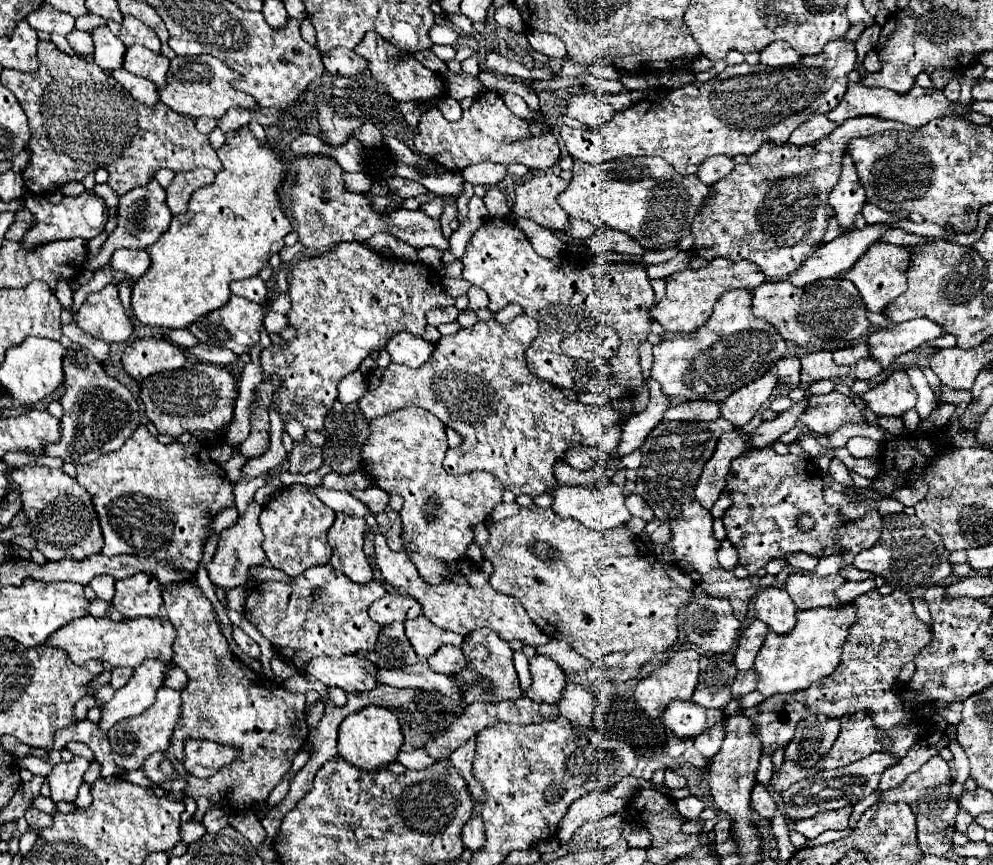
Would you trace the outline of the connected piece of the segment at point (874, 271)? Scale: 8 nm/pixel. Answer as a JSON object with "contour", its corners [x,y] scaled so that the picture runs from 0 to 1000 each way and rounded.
{"contour":[[[882,280],[854,314],[848,317],[848,321],[856,324],[866,335],[866,342],[870,345],[872,356],[876,361],[888,361],[902,342],[906,342],[912,335],[912,319],[918,301],[916,294],[918,294],[918,287],[914,284]]]}

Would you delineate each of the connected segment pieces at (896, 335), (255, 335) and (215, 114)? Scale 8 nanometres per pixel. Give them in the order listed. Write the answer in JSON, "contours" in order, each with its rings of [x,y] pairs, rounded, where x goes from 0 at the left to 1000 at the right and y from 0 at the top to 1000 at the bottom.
{"contours":[[[[922,368],[902,375],[900,379],[878,384],[874,398],[878,402],[878,414],[884,414],[892,425],[906,407],[914,407],[947,388],[951,388],[951,379],[947,375],[937,368]]],[[[232,342],[230,351],[211,361],[209,365],[203,365],[201,370],[197,370],[197,375],[191,377],[191,384],[205,398],[218,398],[218,400],[224,400],[224,402],[230,402],[238,409],[244,409],[244,407],[250,407],[262,391],[262,379],[264,379],[264,372],[268,368],[270,361],[290,361],[292,358],[292,345],[290,342],[280,342],[278,347],[270,349],[270,351],[256,351],[252,347],[246,347],[242,342]]],[[[199,62],[199,65],[177,65],[173,72],[171,72],[171,81],[169,81],[169,97],[165,102],[159,102],[161,106],[161,116],[181,129],[181,132],[187,132],[187,134],[193,134],[193,136],[222,136],[230,125],[236,125],[236,123],[242,123],[242,125],[252,125],[252,127],[260,127],[260,118],[234,102],[234,92],[240,92],[244,90],[238,81],[230,79],[226,72],[222,72],[220,67],[211,65],[211,62]]]]}

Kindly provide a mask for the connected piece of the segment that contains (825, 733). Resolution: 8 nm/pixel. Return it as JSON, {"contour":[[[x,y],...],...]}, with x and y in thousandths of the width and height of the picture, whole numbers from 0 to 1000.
{"contour":[[[830,825],[810,830],[800,849],[800,855],[790,865],[790,879],[800,879],[808,888],[822,888],[824,879],[838,865],[846,846],[846,835]]]}

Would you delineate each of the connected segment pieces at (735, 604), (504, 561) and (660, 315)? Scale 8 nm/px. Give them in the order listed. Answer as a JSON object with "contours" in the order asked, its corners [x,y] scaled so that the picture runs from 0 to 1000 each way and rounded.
{"contours":[[[[723,483],[717,488],[665,488],[647,513],[647,536],[642,541],[640,571],[645,571],[659,590],[661,599],[673,601],[677,610],[677,627],[673,645],[685,659],[689,659],[711,687],[733,691],[743,717],[751,714],[757,689],[765,682],[765,668],[753,666],[749,671],[735,666],[733,659],[725,657],[721,647],[723,624],[717,620],[717,597],[701,583],[699,560],[715,532],[721,511],[727,499],[737,497],[731,486]]],[[[534,585],[534,587],[524,587],[524,592],[516,599],[508,599],[504,603],[497,603],[493,606],[493,627],[485,634],[487,638],[487,645],[491,645],[495,652],[497,652],[497,661],[493,666],[493,675],[497,682],[506,684],[506,687],[512,687],[512,689],[518,689],[524,694],[524,698],[530,703],[532,712],[536,714],[536,719],[546,726],[548,733],[552,733],[554,738],[560,738],[560,740],[570,740],[582,756],[594,761],[598,765],[598,772],[591,775],[586,779],[575,779],[569,776],[571,783],[588,793],[591,798],[596,798],[601,805],[610,805],[616,807],[620,801],[620,795],[632,787],[632,784],[640,784],[642,775],[647,768],[655,765],[663,754],[669,754],[671,749],[675,749],[681,740],[683,740],[683,719],[681,719],[681,712],[685,708],[685,703],[689,703],[689,698],[693,698],[697,694],[697,684],[695,682],[689,682],[687,677],[683,677],[673,664],[671,659],[663,652],[663,647],[659,645],[659,640],[653,636],[651,638],[651,631],[636,620],[636,615],[632,613],[632,608],[624,608],[624,610],[618,610],[610,617],[602,617],[600,613],[594,613],[590,610],[588,606],[584,606],[582,601],[576,601],[576,599],[566,599],[562,594],[558,594],[554,587],[544,587],[544,585]]],[[[721,298],[711,310],[705,310],[705,312],[693,310],[689,314],[681,314],[681,317],[673,319],[671,321],[671,342],[655,356],[655,363],[661,372],[665,372],[669,377],[669,382],[695,386],[695,384],[701,384],[715,368],[719,349],[729,338],[733,338],[737,333],[759,335],[769,324],[771,324],[769,314],[765,314],[765,310],[761,310],[761,305],[757,305],[757,303],[735,303],[735,301]]]]}

